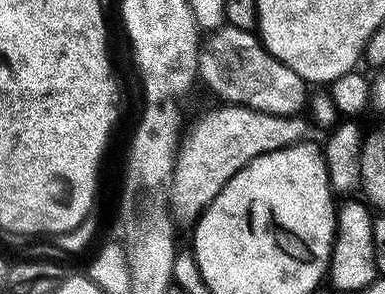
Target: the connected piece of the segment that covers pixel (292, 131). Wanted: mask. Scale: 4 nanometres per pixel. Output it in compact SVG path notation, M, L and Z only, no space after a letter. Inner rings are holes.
M222 107L207 113L195 125L195 130L190 130L185 142L179 150L175 163L175 173L171 177L169 186L169 204L175 220L180 226L194 226L206 212L207 208L225 191L225 187L245 167L249 167L258 157L264 157L270 153L276 153L282 149L291 149L295 145L302 145L308 140L307 137L313 130L310 120L303 121L298 117L274 117L268 113L258 113L256 109L245 109L242 107Z

